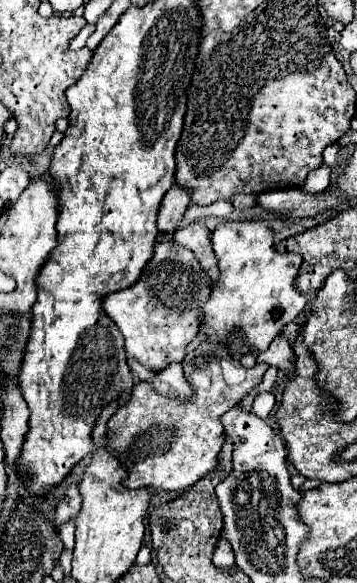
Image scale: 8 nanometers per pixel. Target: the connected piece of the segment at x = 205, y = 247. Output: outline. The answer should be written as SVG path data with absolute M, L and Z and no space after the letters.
M191 224L191 226L185 226L185 228L175 232L175 240L181 242L183 246L187 246L189 250L193 250L197 260L205 268L205 272L211 276L213 282L217 282L220 271L209 238L211 238L211 232L203 224Z

